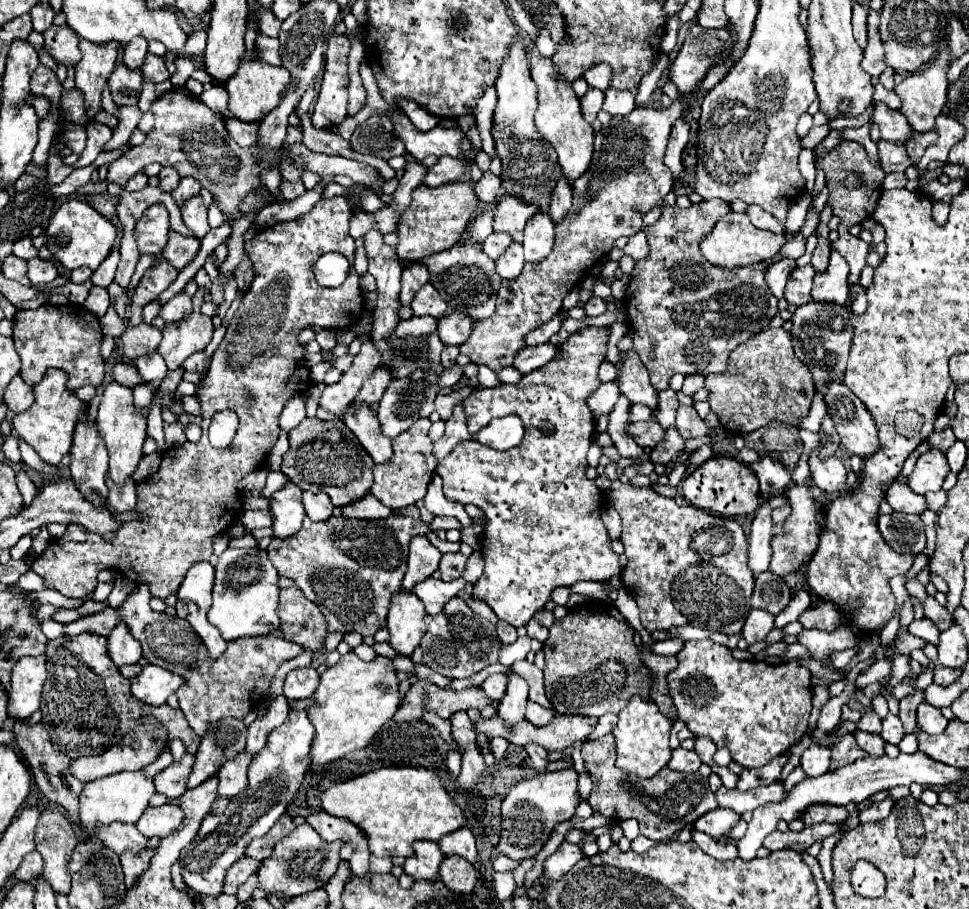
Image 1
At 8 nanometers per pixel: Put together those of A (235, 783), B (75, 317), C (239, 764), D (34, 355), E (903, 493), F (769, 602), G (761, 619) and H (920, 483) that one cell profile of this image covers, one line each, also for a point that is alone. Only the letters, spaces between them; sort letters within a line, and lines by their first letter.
A C
B D
E
F
G
H

